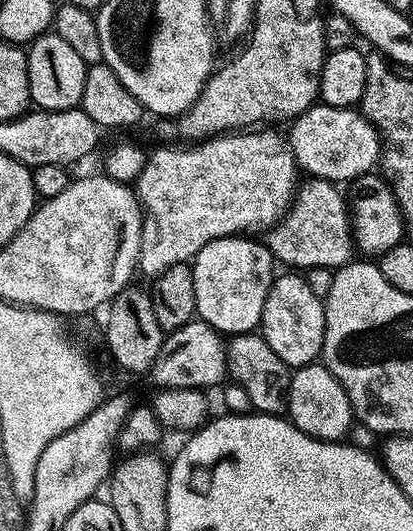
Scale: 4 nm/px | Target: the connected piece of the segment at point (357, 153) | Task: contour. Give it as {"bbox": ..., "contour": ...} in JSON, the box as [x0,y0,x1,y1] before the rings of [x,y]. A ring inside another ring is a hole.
{"bbox":[287,102,381,182],"contour":[[[320,102],[288,125],[287,143],[298,169],[319,180],[352,182],[370,175],[378,167],[381,137],[371,121],[356,107],[336,108]]]}

